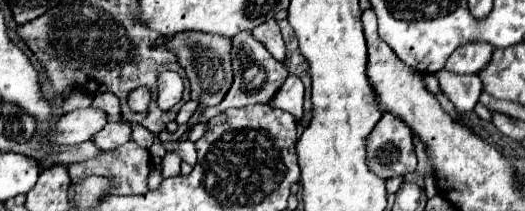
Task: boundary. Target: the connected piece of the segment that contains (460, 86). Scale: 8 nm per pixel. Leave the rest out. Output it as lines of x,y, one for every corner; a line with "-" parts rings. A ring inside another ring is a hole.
435,71
441,93
463,113
471,113
483,91
479,75
455,75
451,71

